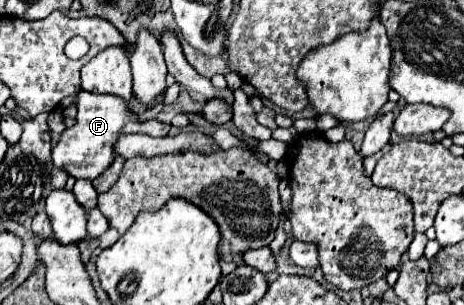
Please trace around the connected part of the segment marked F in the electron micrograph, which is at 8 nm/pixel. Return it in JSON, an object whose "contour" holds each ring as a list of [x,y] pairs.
{"contour":[[[79,91],[73,97],[67,97],[61,103],[77,103],[77,119],[75,125],[65,129],[61,133],[59,143],[53,147],[53,163],[61,169],[65,169],[69,175],[73,175],[75,179],[95,179],[99,177],[99,173],[109,167],[115,159],[115,149],[113,143],[117,143],[117,139],[123,133],[145,133],[151,137],[165,137],[171,129],[169,123],[161,123],[157,119],[147,119],[141,121],[137,113],[133,113],[129,109],[129,101],[125,101],[123,97],[117,95],[101,95],[101,93],[89,93],[89,91]]]}

